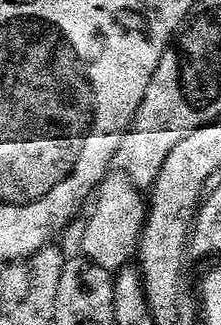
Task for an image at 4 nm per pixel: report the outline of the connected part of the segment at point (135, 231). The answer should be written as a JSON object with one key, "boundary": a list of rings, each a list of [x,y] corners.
{"boundary":[[[121,172],[113,173],[103,177],[98,185],[93,198],[94,214],[81,226],[84,231],[81,254],[111,273],[125,266],[129,255],[131,258],[146,224],[147,207],[140,190]]]}

